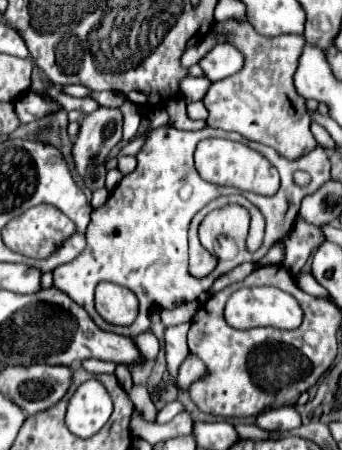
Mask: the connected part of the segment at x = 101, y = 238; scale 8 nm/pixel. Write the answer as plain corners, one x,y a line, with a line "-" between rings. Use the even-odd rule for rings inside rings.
170,125
160,127
150,133
144,149
136,155
138,167
134,173
124,175
118,187
112,191
108,201
94,209
88,225
88,245
80,257
62,265
54,271
56,287
68,293
78,305
92,313
94,323
104,331
114,331
120,335
138,335
150,325
150,307
174,309
182,303
196,301
204,293
214,277
206,275
196,279
188,273
188,225
190,219
206,207
212,199
222,195
232,195
236,189
222,185
212,185
204,181
194,166
196,145
202,139
222,137
230,141
244,141
238,133
204,127
198,131
180,131
-
100,281
110,281
124,285
138,297
140,309
132,325
118,327
106,323
94,309
94,289

